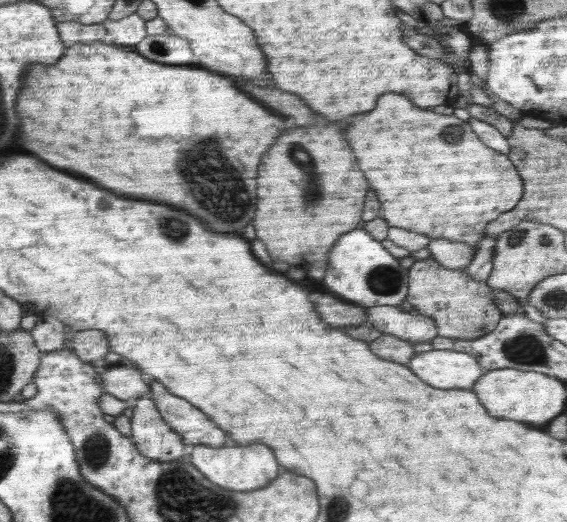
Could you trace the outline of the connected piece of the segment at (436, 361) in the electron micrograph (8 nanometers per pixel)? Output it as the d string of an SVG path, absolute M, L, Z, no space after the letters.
M434 349L415 354L407 368L426 384L442 390L471 389L485 372L466 352Z

